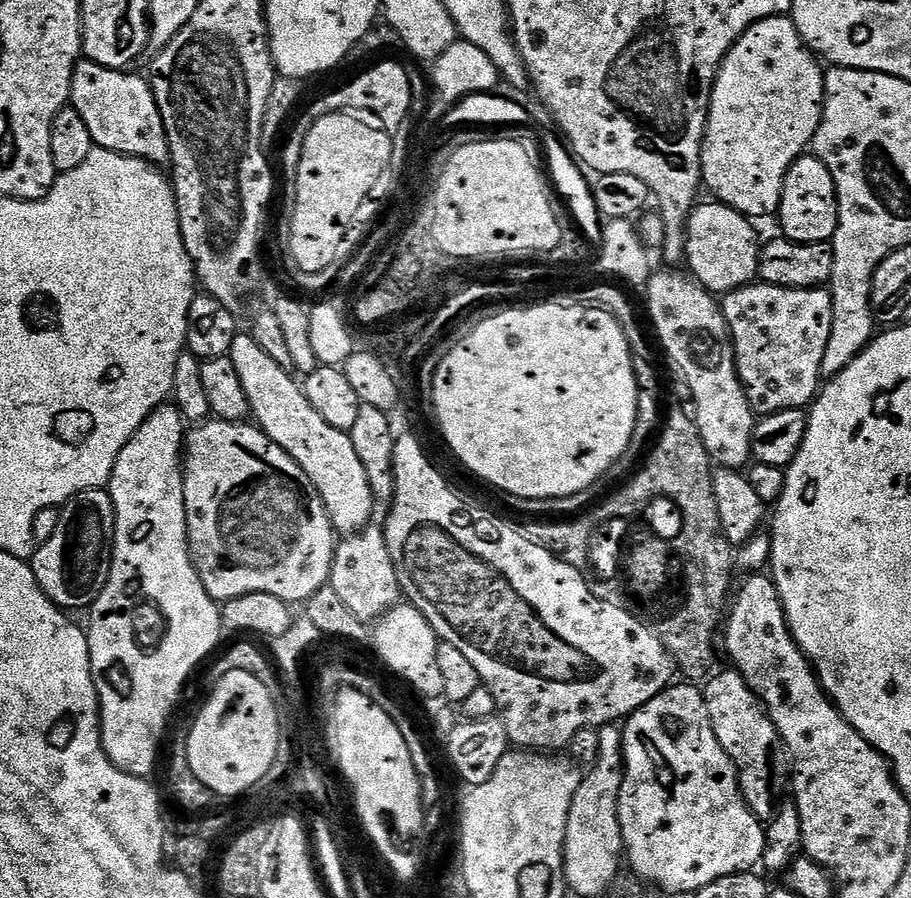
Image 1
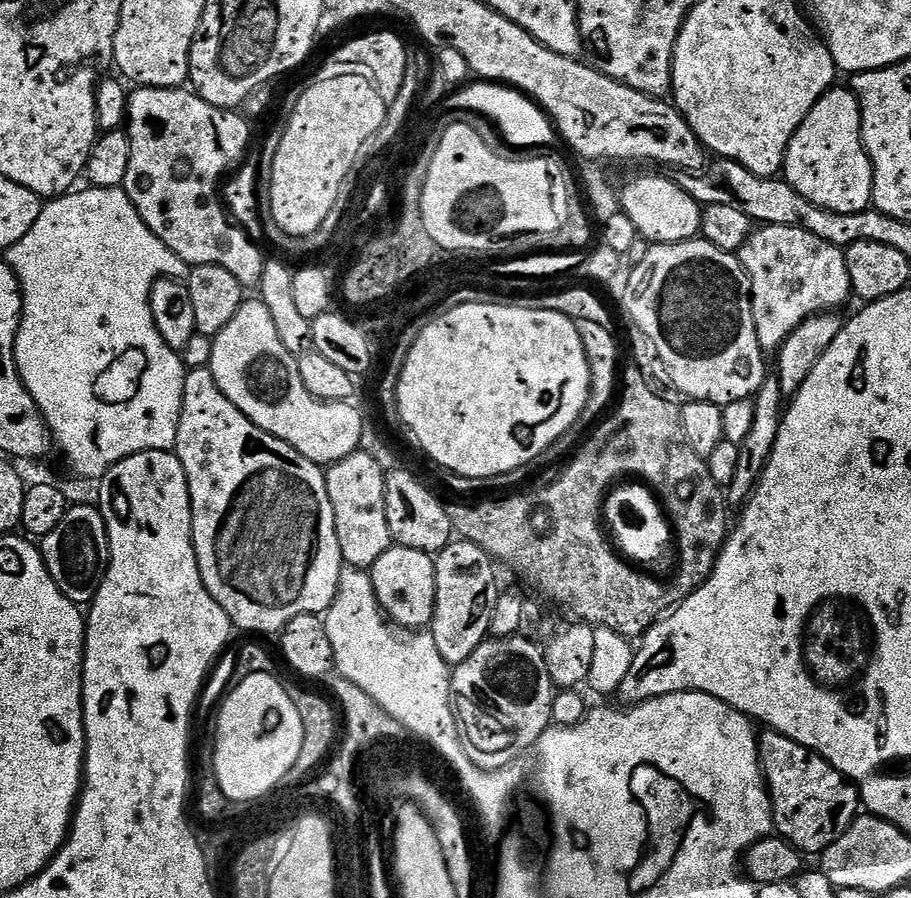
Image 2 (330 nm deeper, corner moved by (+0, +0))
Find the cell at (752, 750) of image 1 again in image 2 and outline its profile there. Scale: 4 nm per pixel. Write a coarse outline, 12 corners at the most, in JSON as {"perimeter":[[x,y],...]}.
{"perimeter":[[765,731],[777,833],[821,854],[862,808],[826,758]]}

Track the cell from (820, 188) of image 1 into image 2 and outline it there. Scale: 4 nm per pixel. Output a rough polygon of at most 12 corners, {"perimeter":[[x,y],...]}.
{"perimeter":[[833,86],[790,138],[783,179],[838,214],[872,204],[860,103]]}

